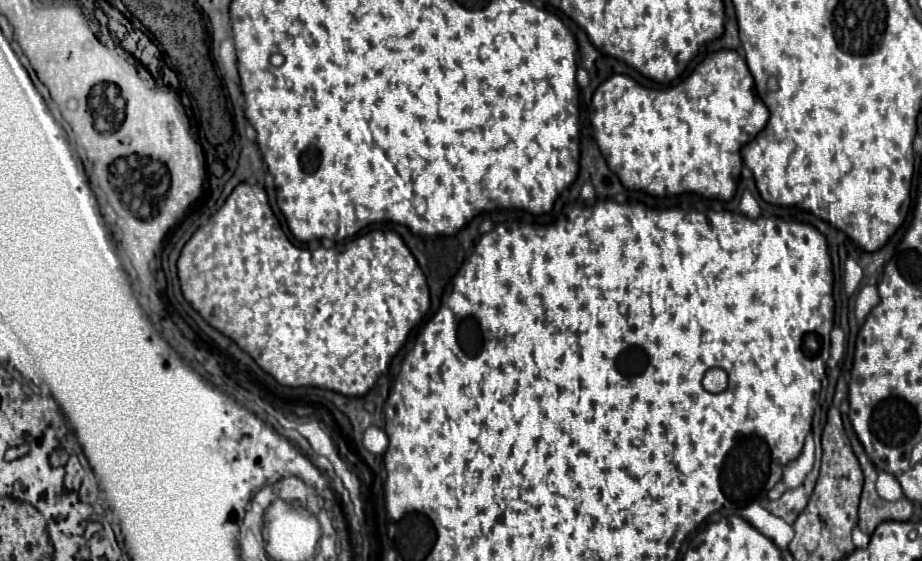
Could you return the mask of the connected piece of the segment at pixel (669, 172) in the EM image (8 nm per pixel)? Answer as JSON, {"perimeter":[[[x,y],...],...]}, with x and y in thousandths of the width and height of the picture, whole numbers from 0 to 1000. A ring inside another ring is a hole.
{"perimeter":[[[797,89],[769,96],[749,135],[723,160],[704,160],[682,135],[667,132],[645,160],[641,193],[645,253],[661,299],[671,314],[678,335],[695,339],[713,353],[749,342],[762,353],[778,353],[784,360],[793,357],[806,299],[804,264],[815,253],[834,214],[832,189],[821,175],[817,135],[812,132],[804,96]]]}

